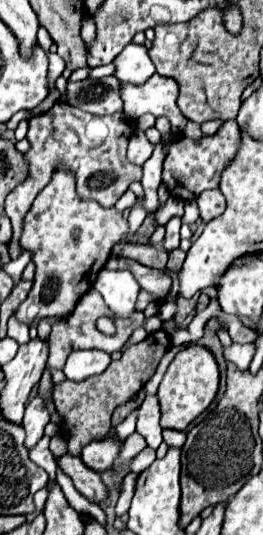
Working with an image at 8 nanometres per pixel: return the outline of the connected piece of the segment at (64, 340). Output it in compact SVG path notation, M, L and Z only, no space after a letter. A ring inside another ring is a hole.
M97 290L87 292L87 294L77 302L73 314L69 314L65 320L61 320L59 326L57 326L57 324L53 326L51 336L49 336L51 352L49 352L49 360L47 360L47 372L43 374L41 384L39 384L39 396L44 400L51 416L56 412L52 399L53 392L51 392L51 388L53 388L51 372L53 372L53 370L63 370L66 360L73 350L97 348L97 350L105 350L105 352L109 352L109 354L115 352L115 350L119 350L119 348L125 344L125 340L133 334L135 328L145 328L149 334L153 334L153 332L157 332L157 330L161 328L161 318L159 318L159 316L145 318L143 312L135 312L135 314L129 316L129 318L117 318L117 316L113 316L113 312L109 312L109 306L103 302L103 296L101 296ZM101 316L109 316L109 318L115 322L115 328L117 328L115 334L107 336L107 334L103 334L103 332L97 328L97 320L99 320Z

